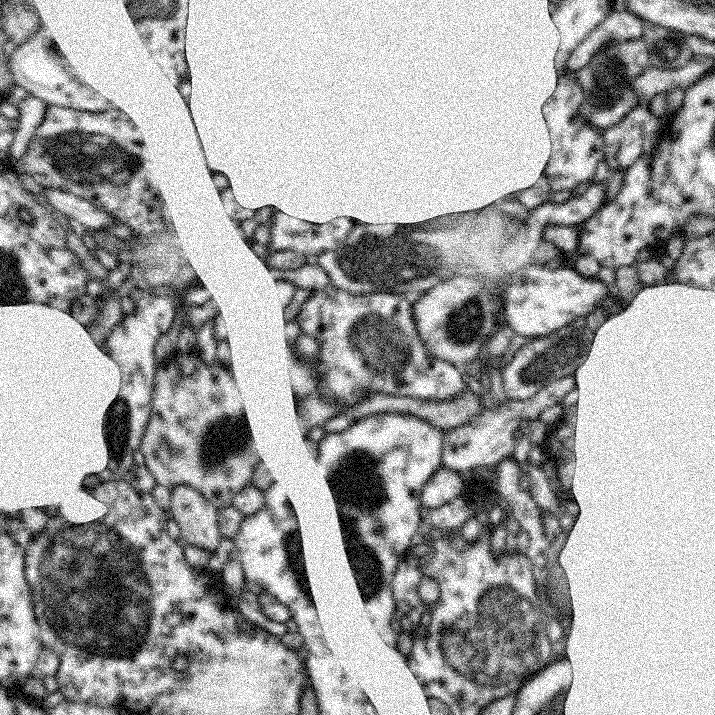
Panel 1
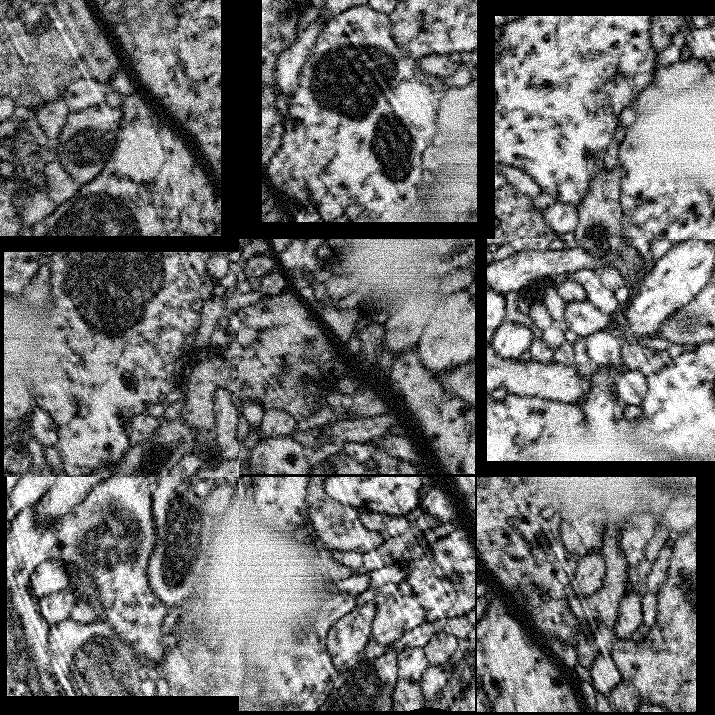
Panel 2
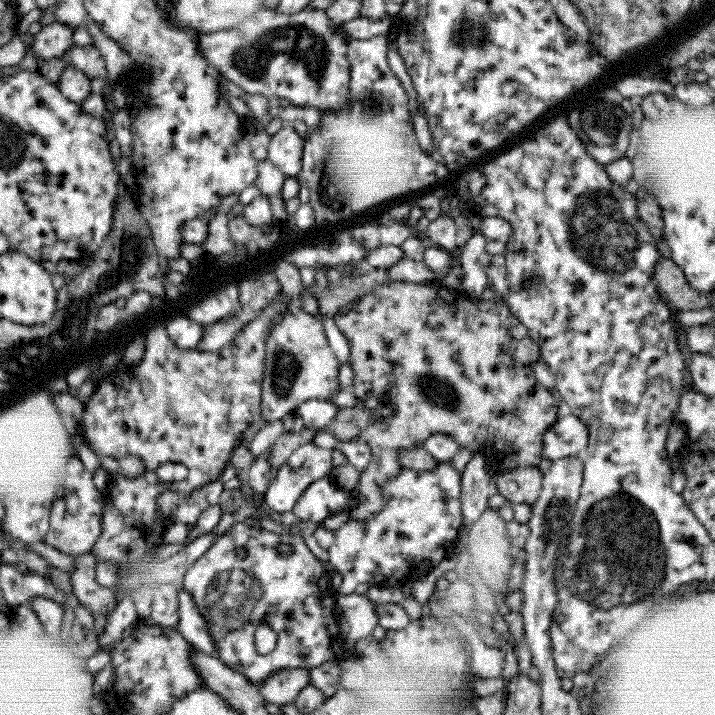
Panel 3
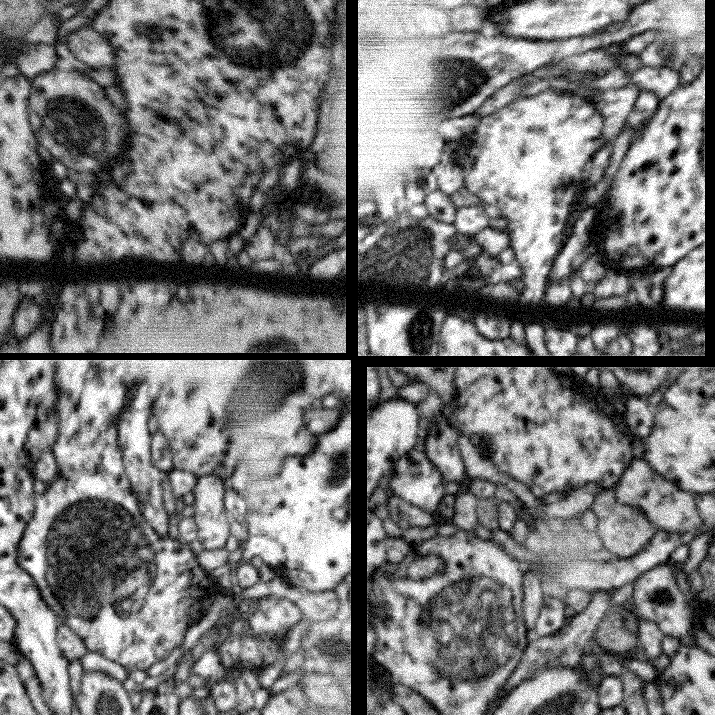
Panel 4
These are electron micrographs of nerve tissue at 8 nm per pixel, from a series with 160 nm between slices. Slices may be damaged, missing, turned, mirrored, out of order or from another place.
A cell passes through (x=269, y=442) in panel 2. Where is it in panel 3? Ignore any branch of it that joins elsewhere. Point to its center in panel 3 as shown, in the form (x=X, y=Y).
(x=423, y=518)

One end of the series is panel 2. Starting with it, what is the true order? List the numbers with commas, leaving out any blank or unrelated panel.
2, 3, 4, 1

